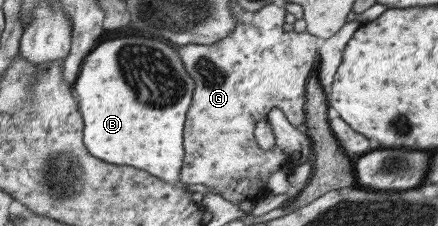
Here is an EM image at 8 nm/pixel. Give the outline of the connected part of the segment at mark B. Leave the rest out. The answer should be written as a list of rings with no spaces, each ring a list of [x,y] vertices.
[[[116,38],[99,43],[84,59],[75,80],[79,111],[84,120],[84,144],[88,152],[108,164],[132,166],[160,178],[166,183],[178,184],[184,148],[182,128],[190,108],[194,80],[180,62],[178,48],[175,50],[156,39]]]

